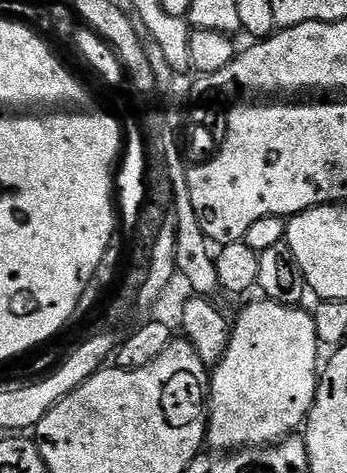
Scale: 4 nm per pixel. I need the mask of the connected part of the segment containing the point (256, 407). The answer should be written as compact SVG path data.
M262 300L255 302L252 306L247 306L239 314L239 319L234 319L231 328L231 340L225 356L209 374L209 413L207 415L207 437L205 439L208 447L212 446L215 452L234 452L252 446L265 446L283 441L284 438L294 435L295 430L304 425L307 421L307 415L311 413L311 406L315 402L315 389L319 386L321 377L321 362L318 362L321 343L317 336L315 319L310 313L307 314L299 306L282 306L280 302Z

